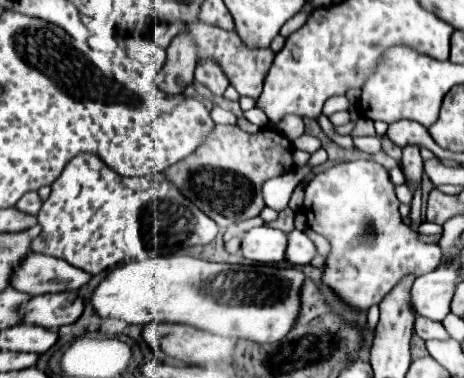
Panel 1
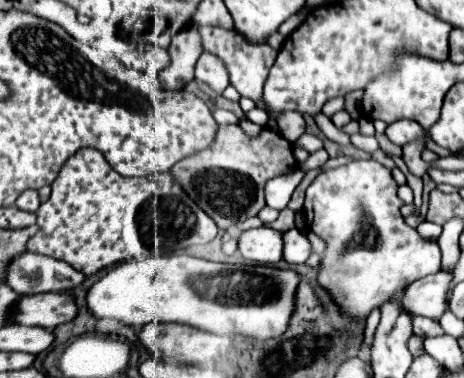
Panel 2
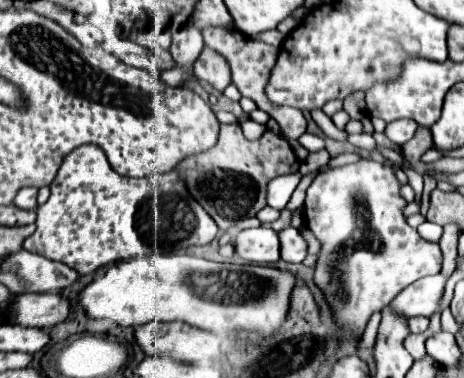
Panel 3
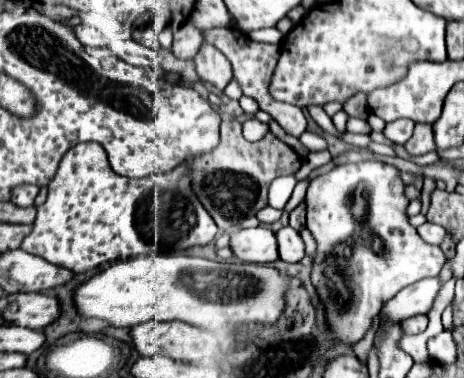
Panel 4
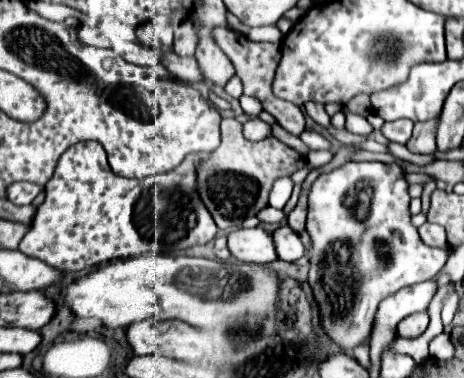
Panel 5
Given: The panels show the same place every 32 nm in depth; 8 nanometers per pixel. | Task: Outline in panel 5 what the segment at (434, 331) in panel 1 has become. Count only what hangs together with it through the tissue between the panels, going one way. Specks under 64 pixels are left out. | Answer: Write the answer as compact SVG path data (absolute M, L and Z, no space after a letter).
M418 312L416 316L408 316L398 324L400 336L420 336L428 326L428 314Z

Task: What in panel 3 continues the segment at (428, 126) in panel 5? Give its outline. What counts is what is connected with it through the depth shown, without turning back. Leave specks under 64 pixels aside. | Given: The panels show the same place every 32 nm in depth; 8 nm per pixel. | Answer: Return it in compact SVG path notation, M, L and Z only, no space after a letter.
M420 128L420 132L416 132L416 136L408 144L402 146L404 160L412 166L414 172L426 174L426 170L430 170L430 164L420 162L420 156L430 148L432 148L432 136L430 136L430 130L426 128Z

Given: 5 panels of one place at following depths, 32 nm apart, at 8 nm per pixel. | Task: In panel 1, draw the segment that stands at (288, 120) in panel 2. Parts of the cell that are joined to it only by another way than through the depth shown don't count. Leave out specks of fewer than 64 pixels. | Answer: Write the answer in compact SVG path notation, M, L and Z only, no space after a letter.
M286 116L280 122L280 134L286 136L288 140L294 140L304 134L304 122L298 116Z

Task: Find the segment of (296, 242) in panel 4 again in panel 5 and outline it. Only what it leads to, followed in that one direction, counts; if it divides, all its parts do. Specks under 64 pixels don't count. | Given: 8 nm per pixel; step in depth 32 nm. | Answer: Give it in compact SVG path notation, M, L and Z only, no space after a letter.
M280 226L272 232L272 238L276 240L276 254L280 260L296 262L304 256L304 244L290 226Z

